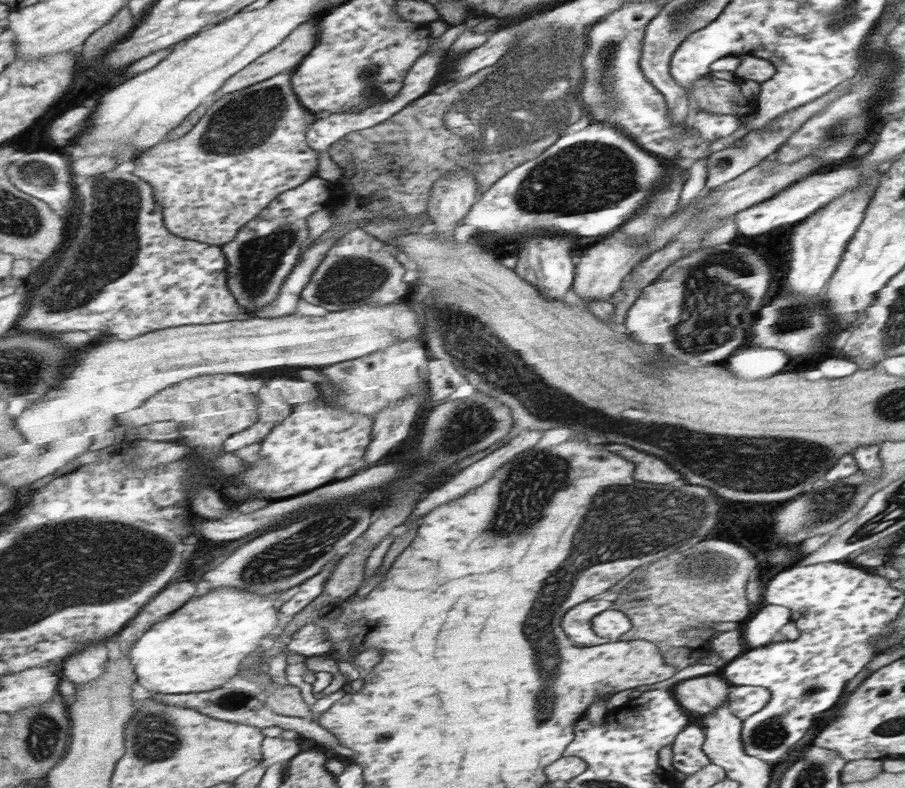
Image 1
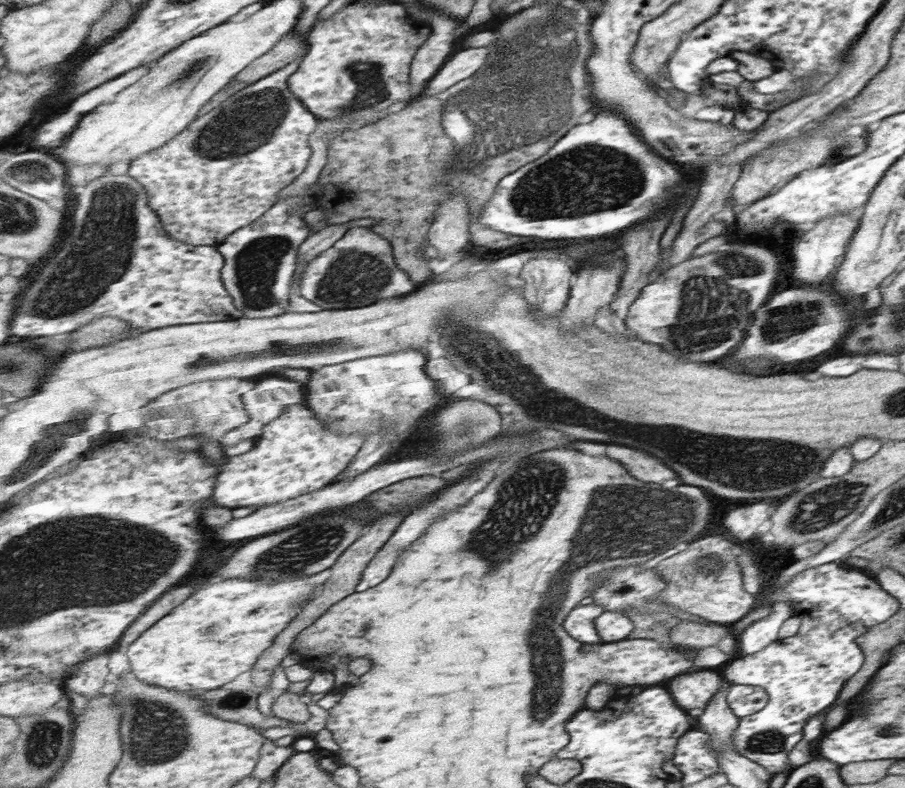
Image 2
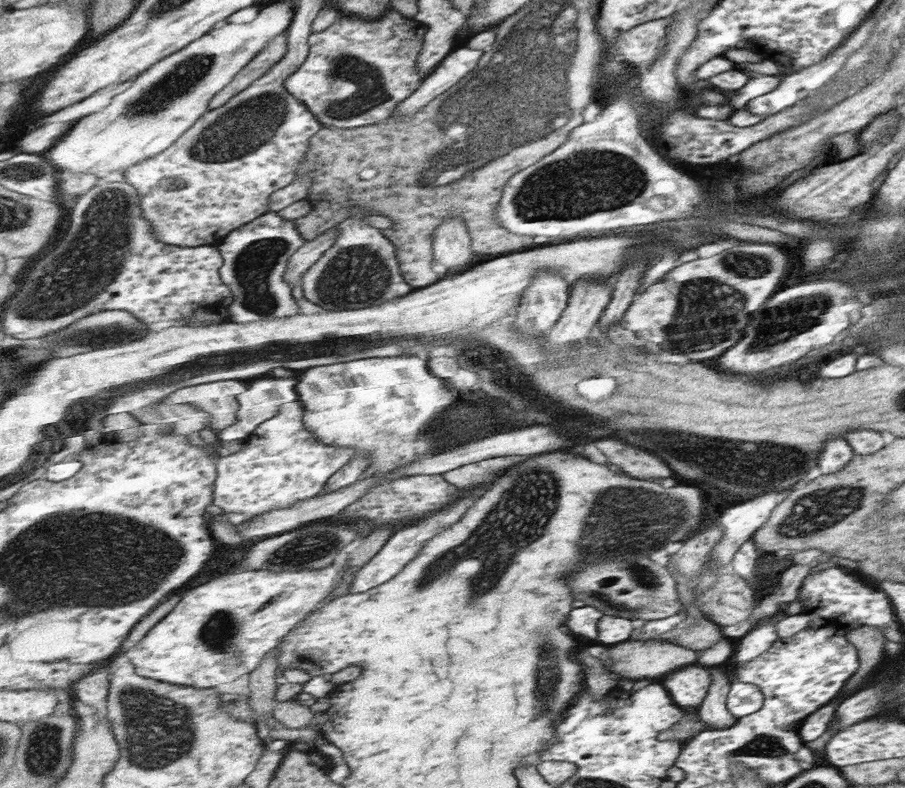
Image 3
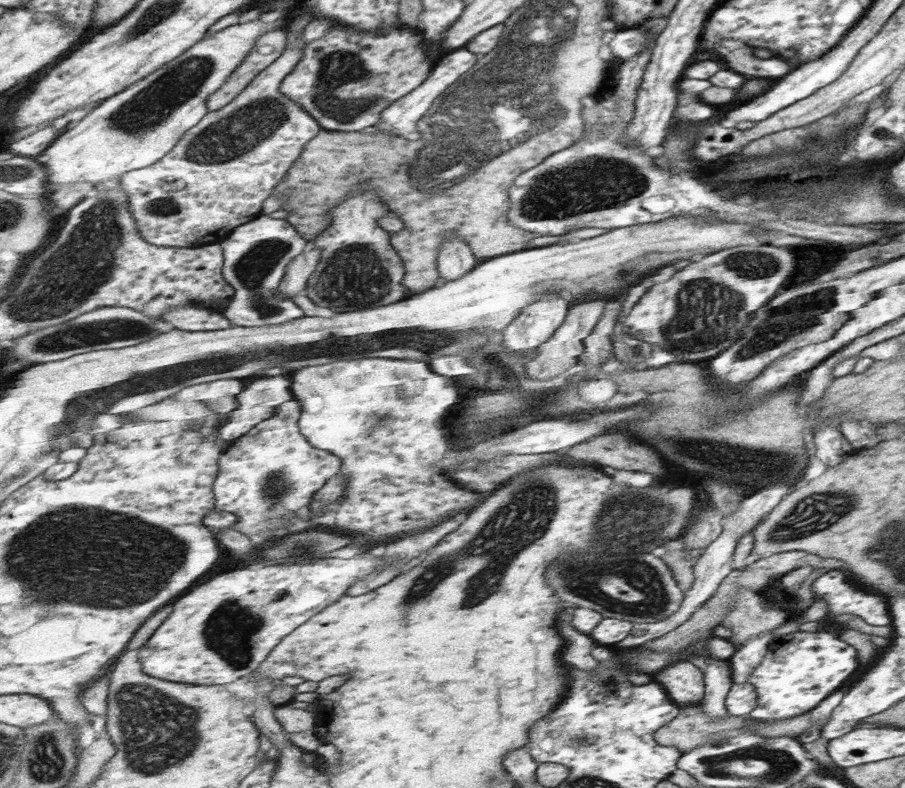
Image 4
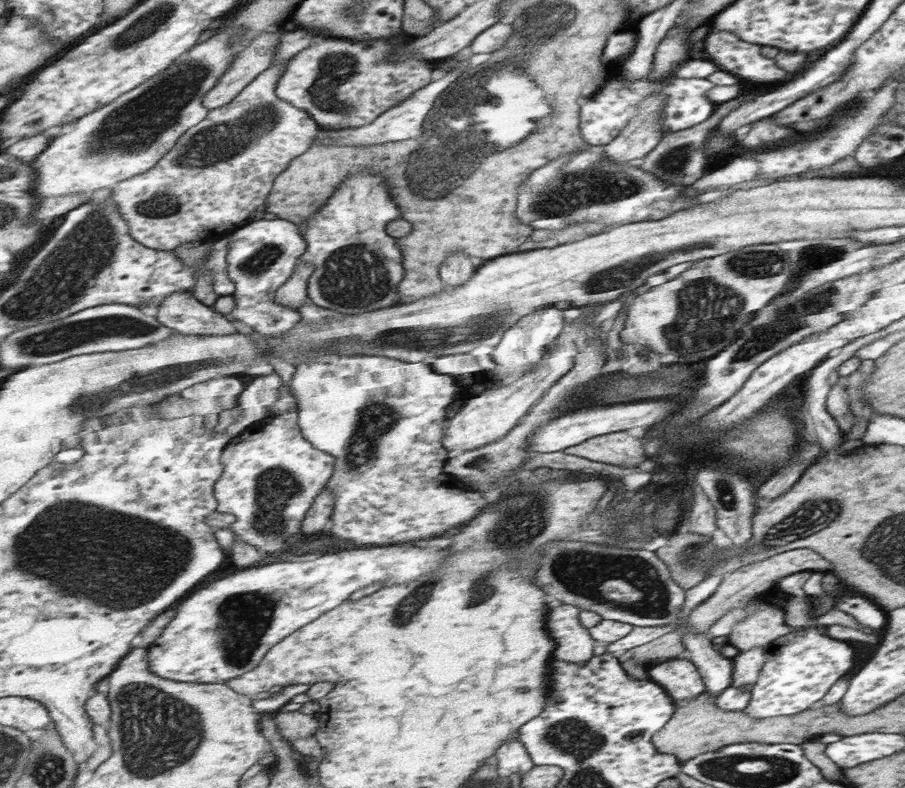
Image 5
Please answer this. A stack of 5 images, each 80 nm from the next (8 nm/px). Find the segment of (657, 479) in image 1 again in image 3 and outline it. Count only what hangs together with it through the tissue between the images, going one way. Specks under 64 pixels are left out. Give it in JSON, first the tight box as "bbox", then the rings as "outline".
{"bbox":[595,440,671,478],"outline":[[[599,440],[595,442],[595,448],[603,452],[609,464],[619,466],[625,474],[633,478],[667,478],[671,476],[671,470],[655,456],[633,448],[633,446],[623,446],[617,440]]]}

